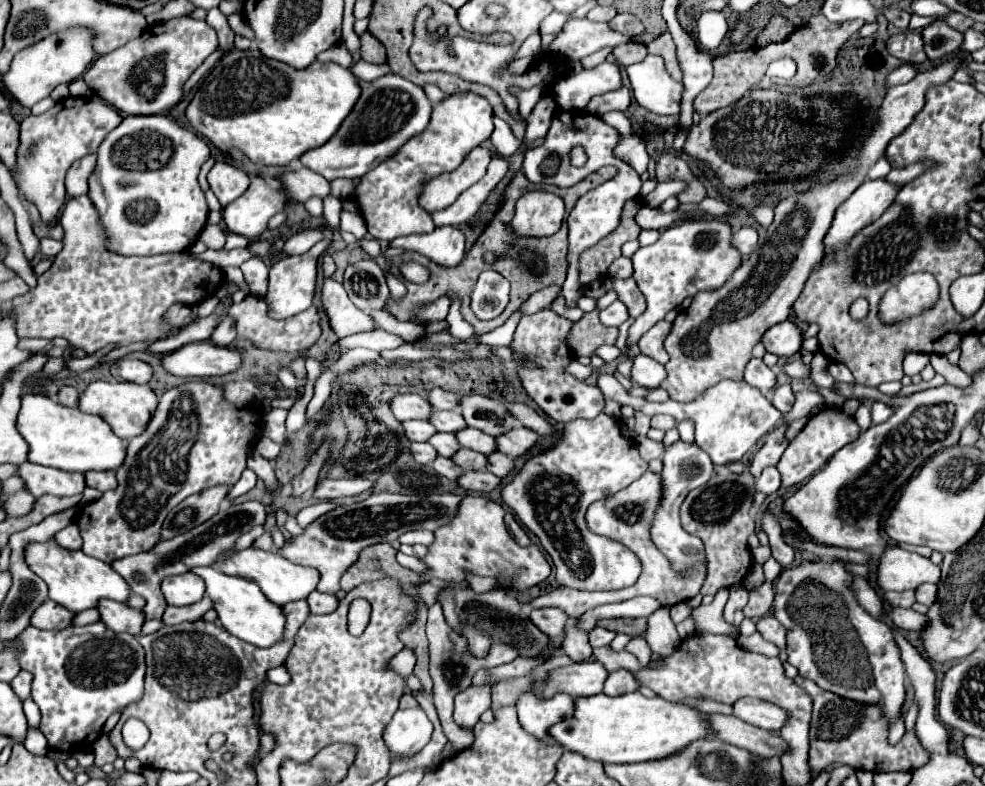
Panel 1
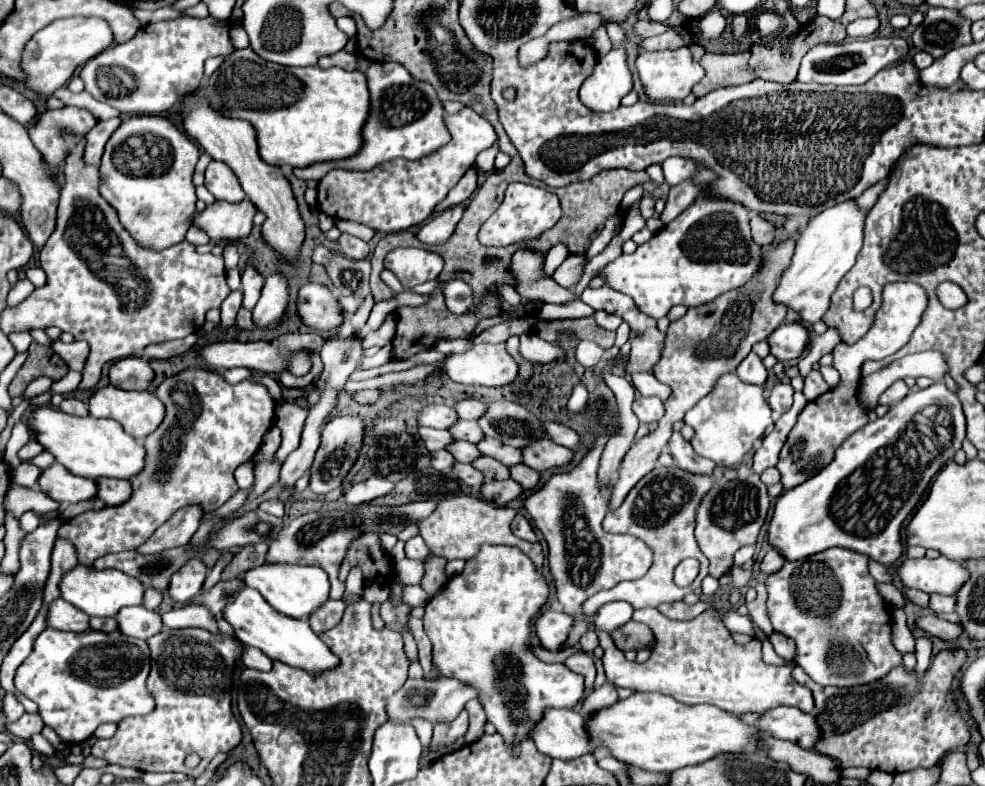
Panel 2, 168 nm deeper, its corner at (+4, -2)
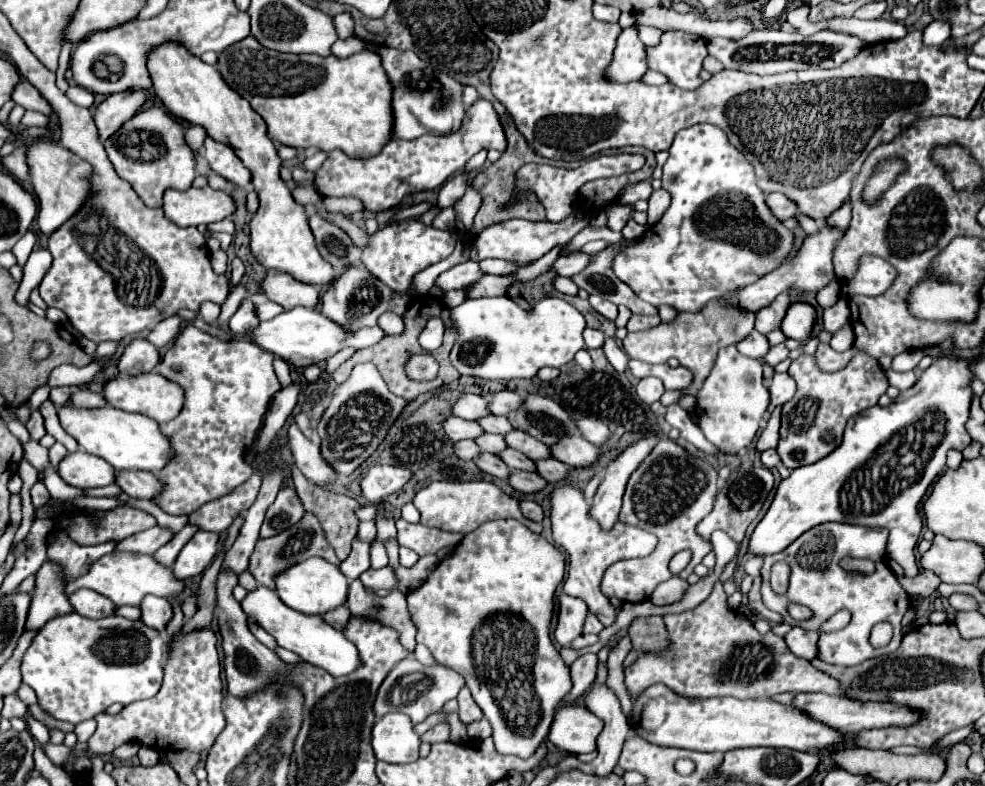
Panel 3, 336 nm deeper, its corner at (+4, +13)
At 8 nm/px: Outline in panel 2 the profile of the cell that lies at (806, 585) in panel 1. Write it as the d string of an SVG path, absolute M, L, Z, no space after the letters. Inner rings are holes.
M831 547L817 555L787 561L777 573L765 579L767 585L767 609L773 621L773 629L791 637L797 645L795 663L801 665L807 675L819 685L835 687L855 687L863 683L873 683L891 671L891 667L901 665L901 653L891 641L891 607L881 597L875 579L869 575L869 557L851 549Z

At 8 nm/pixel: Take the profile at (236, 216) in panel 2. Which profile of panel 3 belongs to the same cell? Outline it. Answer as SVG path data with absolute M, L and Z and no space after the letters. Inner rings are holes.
M189 188L185 192L167 190L163 196L163 210L177 226L199 226L225 220L235 214L237 204L231 192L205 188Z

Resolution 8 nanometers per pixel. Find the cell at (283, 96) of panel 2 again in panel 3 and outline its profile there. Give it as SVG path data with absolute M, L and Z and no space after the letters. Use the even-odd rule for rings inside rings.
M247 36L219 54L217 70L229 84L229 88L247 98L251 108L261 114L261 118L267 122L269 138L273 142L297 150L313 146L321 152L331 152L339 148L351 158L369 158L375 156L385 146L385 142L391 140L391 84L385 78L379 56L371 50L363 50L349 58L323 58L317 54L283 54L263 48L253 36Z

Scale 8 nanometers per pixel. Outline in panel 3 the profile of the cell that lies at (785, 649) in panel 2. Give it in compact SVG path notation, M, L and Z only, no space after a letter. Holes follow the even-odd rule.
M791 628L789 634L785 634L785 642L789 646L789 650L799 656L799 658L805 658L805 660L811 660L811 658L817 658L817 638L819 634L817 632L807 632L803 628Z

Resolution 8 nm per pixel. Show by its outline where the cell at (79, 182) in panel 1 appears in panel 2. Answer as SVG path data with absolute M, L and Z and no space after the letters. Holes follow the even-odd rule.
M113 117L107 121L97 121L97 125L87 133L87 147L85 147L85 161L87 163L101 163L101 155L105 149L105 143L113 135L113 131L121 125L121 117Z

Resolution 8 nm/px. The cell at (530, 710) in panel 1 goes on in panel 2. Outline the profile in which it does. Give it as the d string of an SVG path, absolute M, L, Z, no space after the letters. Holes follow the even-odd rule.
M547 709L531 739L543 755L563 761L573 761L597 749L587 735L585 719L573 709Z

